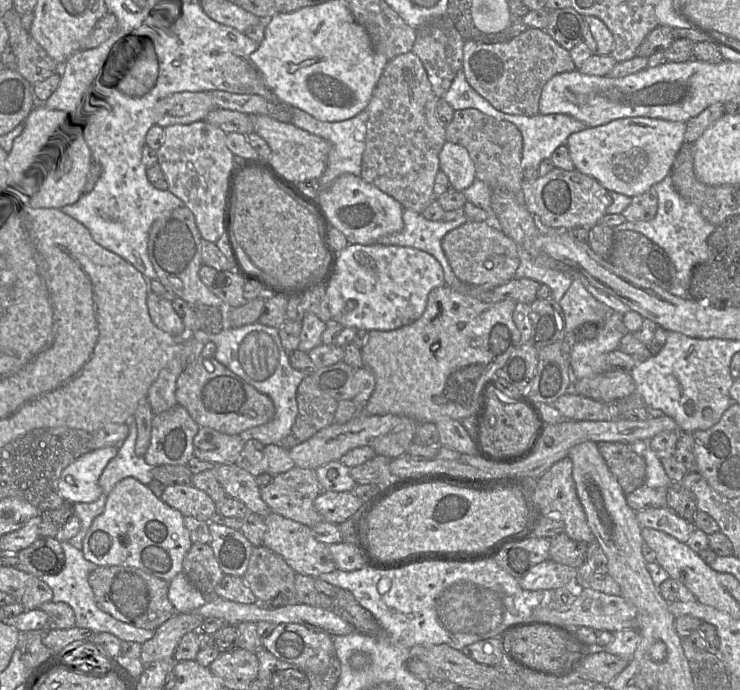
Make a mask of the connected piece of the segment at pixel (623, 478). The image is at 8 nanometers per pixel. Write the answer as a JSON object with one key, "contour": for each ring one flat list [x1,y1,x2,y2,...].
{"contour":[[599,442,597,446,625,495,632,493,645,484,645,457,635,453,631,449,630,444,622,442]]}

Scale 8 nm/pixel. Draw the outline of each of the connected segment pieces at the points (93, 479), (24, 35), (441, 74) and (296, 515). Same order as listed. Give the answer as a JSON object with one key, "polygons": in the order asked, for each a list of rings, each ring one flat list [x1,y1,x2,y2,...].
{"polygons":[[[118,447,93,449,71,462,61,473,58,490,64,501,91,503,101,495,99,477]],[[14,8,2,17,9,33,9,43,16,56,16,70,31,84,41,82,60,67,31,36,21,21,21,15]],[[446,16,434,19,417,29,412,52,421,60,433,92,439,99,443,99,457,73,463,70,464,43,465,40]],[[294,466,287,472,273,476,269,484,260,488,260,494,268,507,285,518,302,523,310,528,323,521,314,507,314,500,321,494,322,488,316,470]]]}

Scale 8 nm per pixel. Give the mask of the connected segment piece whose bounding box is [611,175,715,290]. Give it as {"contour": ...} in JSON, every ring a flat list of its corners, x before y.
{"contour":[[667,175,652,187,658,194,658,210,655,217,646,222,632,223,626,221,611,228,615,232,622,230,639,232,660,246,672,260,681,286,688,290,691,268,694,264,708,258,707,239,714,231,715,226,702,216,694,204,680,196,674,188,671,175]]}

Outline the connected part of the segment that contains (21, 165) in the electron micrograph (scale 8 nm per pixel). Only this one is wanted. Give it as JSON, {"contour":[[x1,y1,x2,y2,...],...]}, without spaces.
{"contour":[[36,103,24,121,24,130,8,153,7,173,11,187,22,199,60,209,75,203,84,193,91,151,76,118,60,109]]}

